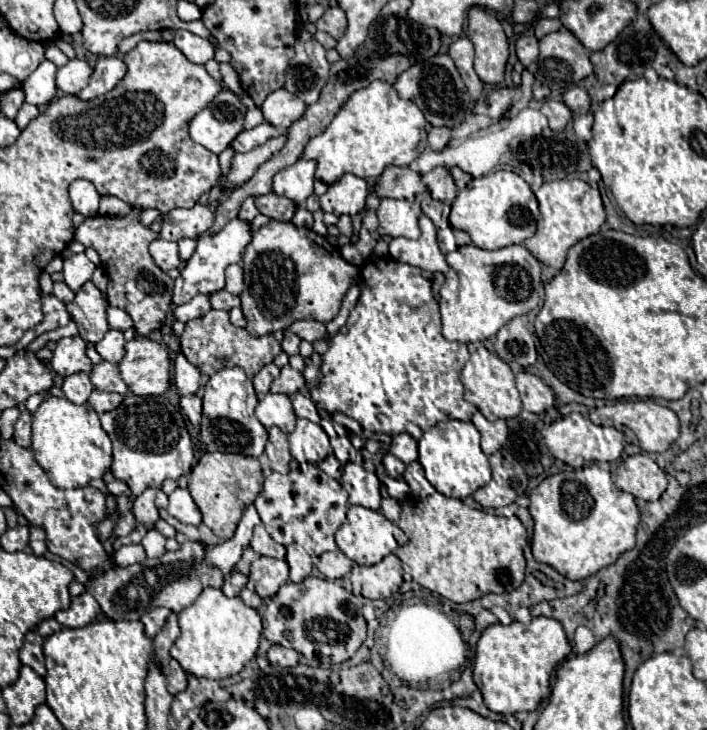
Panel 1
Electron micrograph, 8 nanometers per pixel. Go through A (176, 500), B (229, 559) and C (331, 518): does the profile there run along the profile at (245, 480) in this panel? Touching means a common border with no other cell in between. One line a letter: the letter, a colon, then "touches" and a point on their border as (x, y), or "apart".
A: touches (195, 503)
B: touches (237, 522)
C: touches (260, 491)

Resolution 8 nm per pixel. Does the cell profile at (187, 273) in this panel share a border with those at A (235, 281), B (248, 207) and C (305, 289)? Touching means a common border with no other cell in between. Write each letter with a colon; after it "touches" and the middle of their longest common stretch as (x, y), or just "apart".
A: touches (225, 270)
B: touches (243, 219)
C: touches (245, 246)

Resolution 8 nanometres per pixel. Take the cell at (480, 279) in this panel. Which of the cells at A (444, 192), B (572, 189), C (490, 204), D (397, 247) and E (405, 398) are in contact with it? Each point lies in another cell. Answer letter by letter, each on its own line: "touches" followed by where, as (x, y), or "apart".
A: apart
B: touches (529, 251)
C: touches (494, 249)
D: touches (447, 263)
E: touches (441, 327)

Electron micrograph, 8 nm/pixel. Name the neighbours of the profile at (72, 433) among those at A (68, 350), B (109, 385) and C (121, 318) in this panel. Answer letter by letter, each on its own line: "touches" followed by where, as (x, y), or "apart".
A: apart
B: apart
C: apart

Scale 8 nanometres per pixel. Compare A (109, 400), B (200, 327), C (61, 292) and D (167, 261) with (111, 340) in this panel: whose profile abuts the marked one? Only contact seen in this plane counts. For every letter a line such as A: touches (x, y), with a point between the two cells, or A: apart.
A: apart
B: apart
C: apart
D: apart

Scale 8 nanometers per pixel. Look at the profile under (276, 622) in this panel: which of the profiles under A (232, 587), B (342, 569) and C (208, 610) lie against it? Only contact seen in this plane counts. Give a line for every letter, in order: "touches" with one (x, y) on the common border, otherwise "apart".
A: apart
B: touches (329, 578)
C: touches (262, 626)

